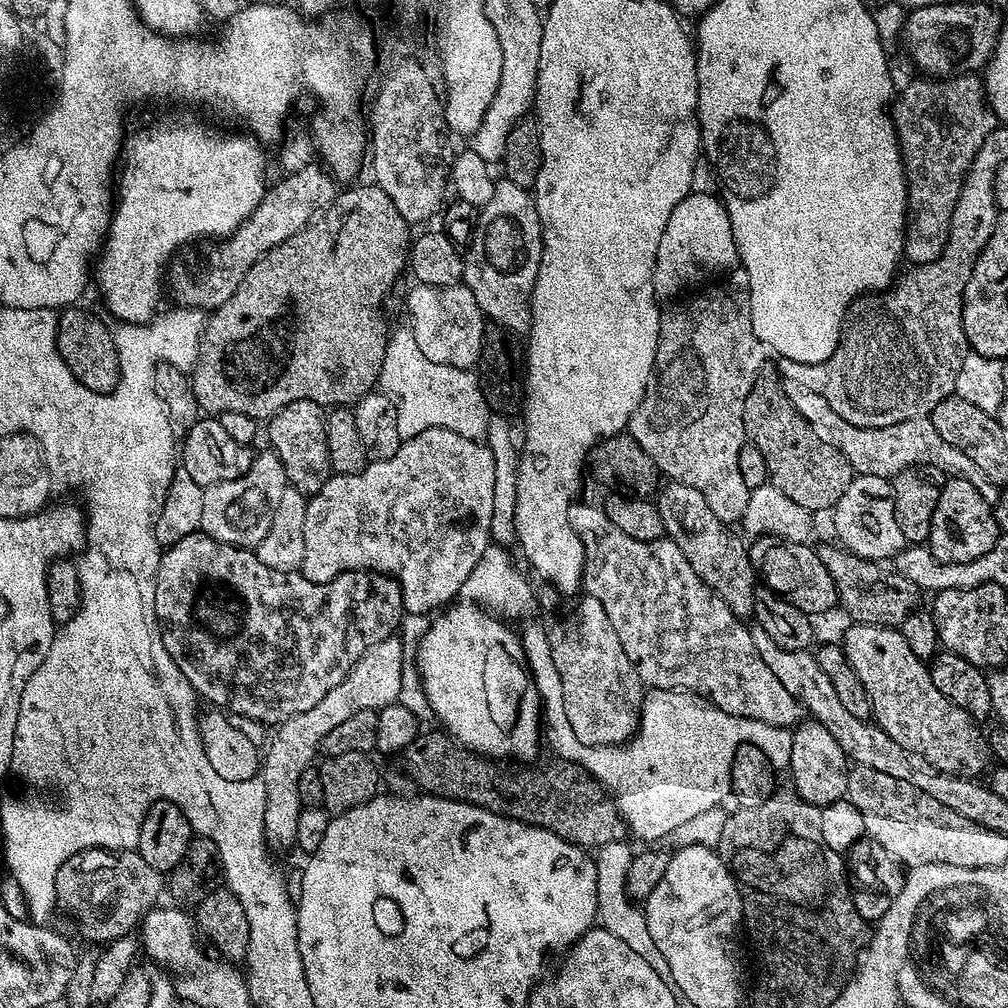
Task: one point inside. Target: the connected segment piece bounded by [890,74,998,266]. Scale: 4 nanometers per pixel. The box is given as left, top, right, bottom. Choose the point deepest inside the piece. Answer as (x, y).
(941, 122)

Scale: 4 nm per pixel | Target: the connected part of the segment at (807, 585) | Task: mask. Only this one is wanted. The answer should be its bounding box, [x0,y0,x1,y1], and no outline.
[748,536,837,614]

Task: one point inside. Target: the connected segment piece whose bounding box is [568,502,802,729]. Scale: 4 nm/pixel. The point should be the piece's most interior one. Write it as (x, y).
(679, 634)

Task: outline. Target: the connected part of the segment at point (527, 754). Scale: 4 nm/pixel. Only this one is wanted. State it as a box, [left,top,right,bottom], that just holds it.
[416,603,542,761]

